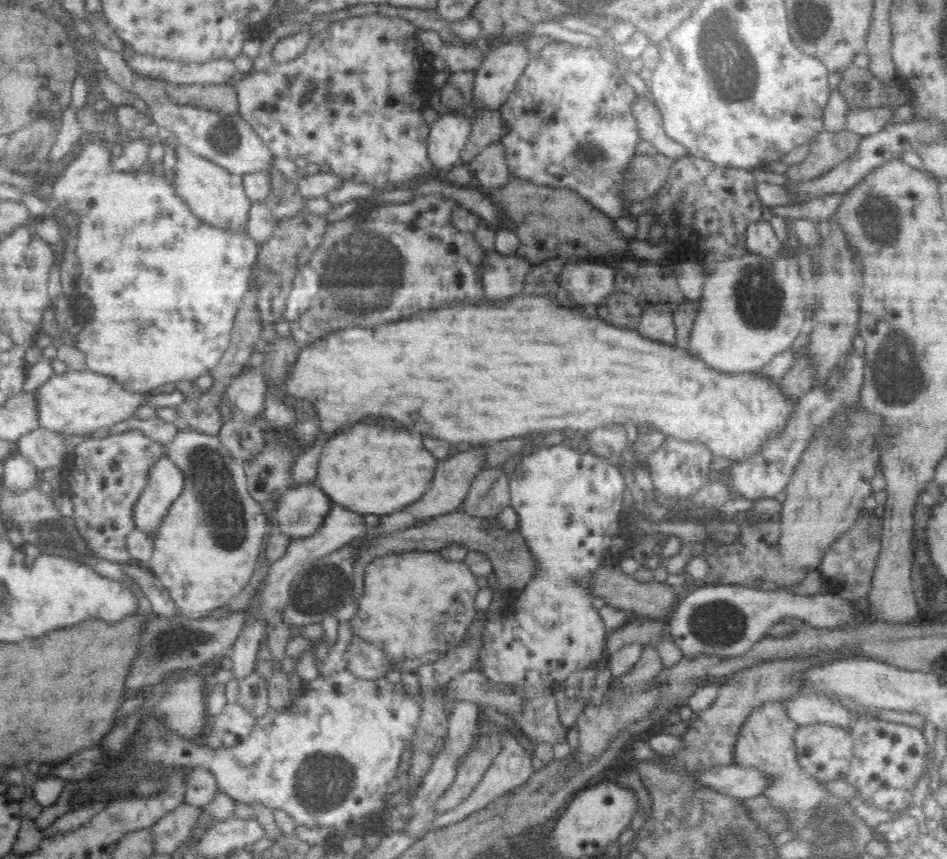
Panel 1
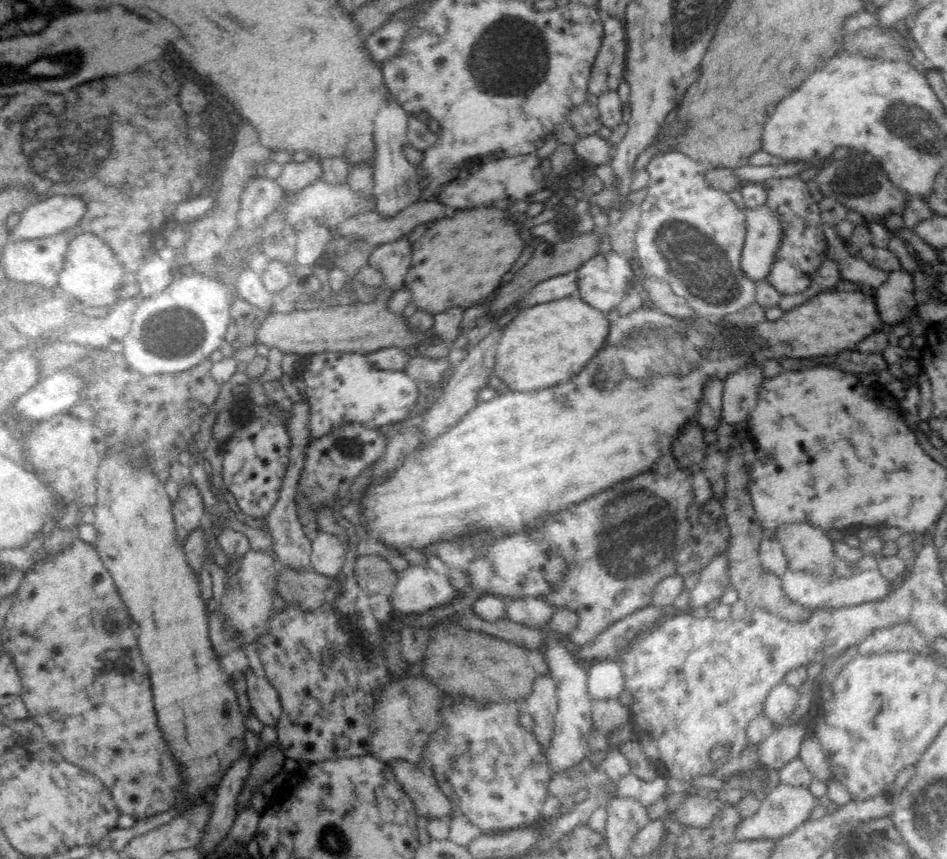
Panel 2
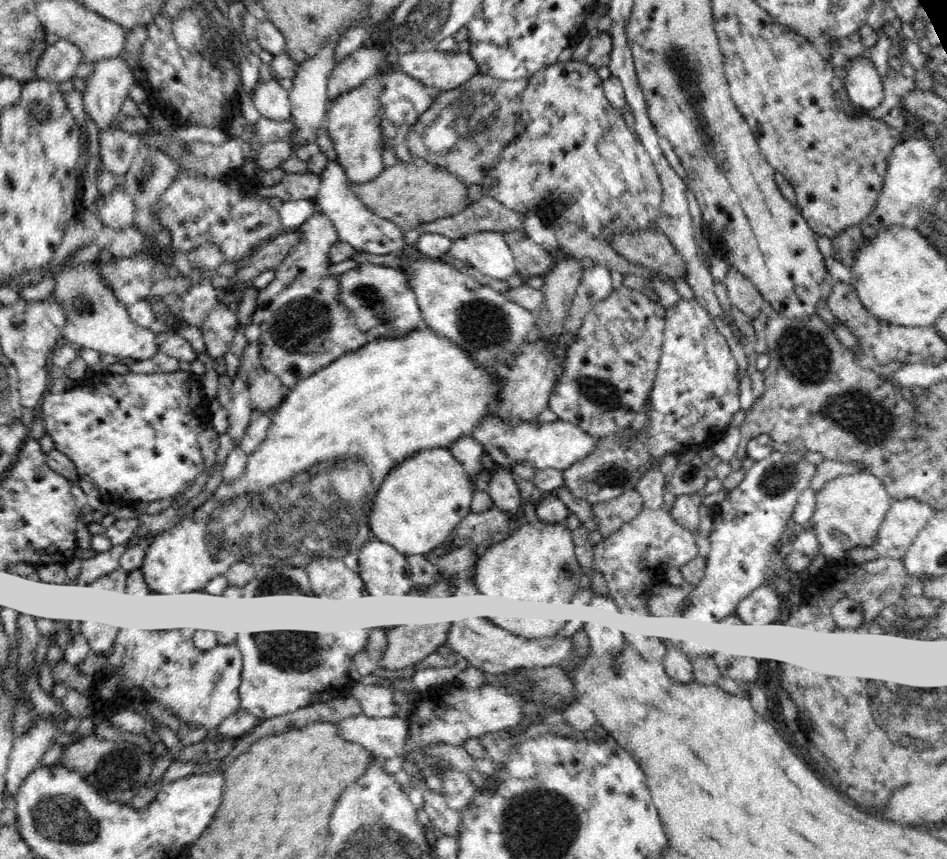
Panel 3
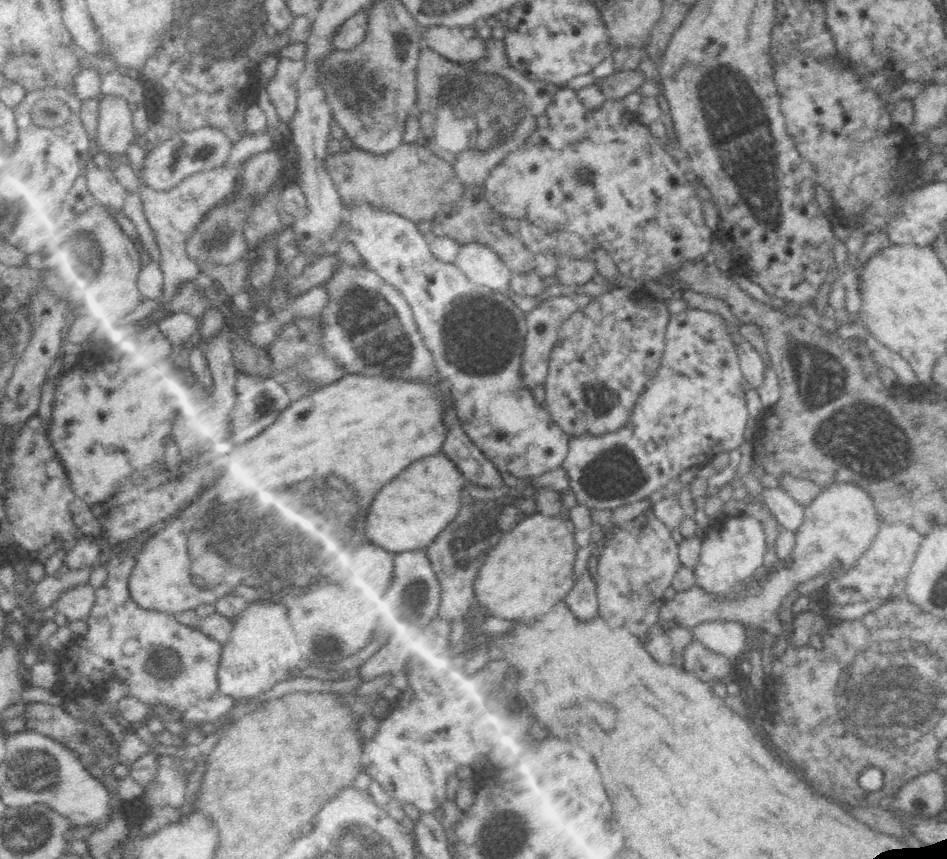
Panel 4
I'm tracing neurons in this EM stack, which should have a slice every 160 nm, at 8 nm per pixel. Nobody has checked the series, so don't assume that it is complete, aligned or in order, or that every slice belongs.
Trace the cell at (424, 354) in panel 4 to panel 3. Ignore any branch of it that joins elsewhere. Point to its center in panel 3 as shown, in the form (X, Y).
(378, 293)

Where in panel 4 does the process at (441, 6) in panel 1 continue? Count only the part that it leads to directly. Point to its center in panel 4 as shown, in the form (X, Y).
(282, 89)

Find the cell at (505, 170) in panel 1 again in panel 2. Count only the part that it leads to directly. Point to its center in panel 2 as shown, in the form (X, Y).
(542, 703)

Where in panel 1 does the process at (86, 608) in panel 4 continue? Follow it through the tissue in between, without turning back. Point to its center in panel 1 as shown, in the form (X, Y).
(19, 416)

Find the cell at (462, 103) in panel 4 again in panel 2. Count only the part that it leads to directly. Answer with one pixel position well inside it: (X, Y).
(407, 712)

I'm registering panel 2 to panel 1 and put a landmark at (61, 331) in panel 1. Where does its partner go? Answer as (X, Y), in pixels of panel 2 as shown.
(902, 372)

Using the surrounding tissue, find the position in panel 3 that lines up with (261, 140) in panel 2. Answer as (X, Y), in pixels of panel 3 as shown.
(742, 713)

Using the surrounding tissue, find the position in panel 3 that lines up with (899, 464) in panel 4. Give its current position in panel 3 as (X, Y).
(900, 436)

